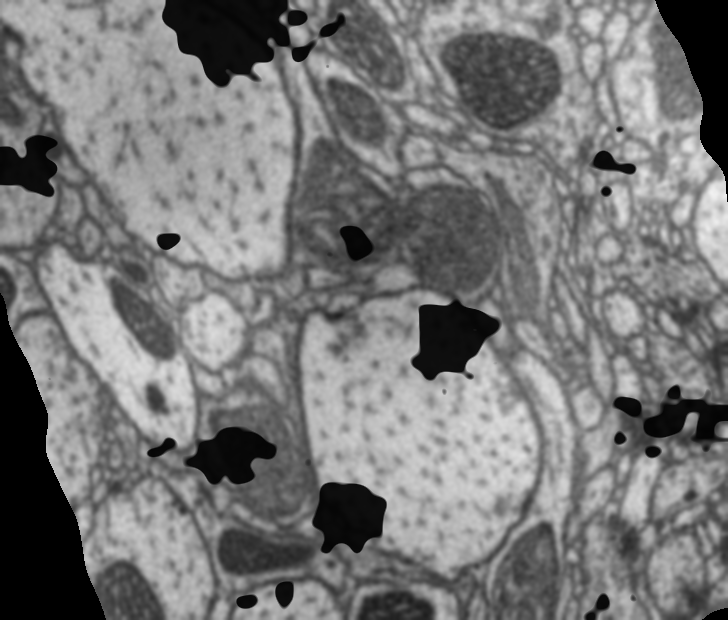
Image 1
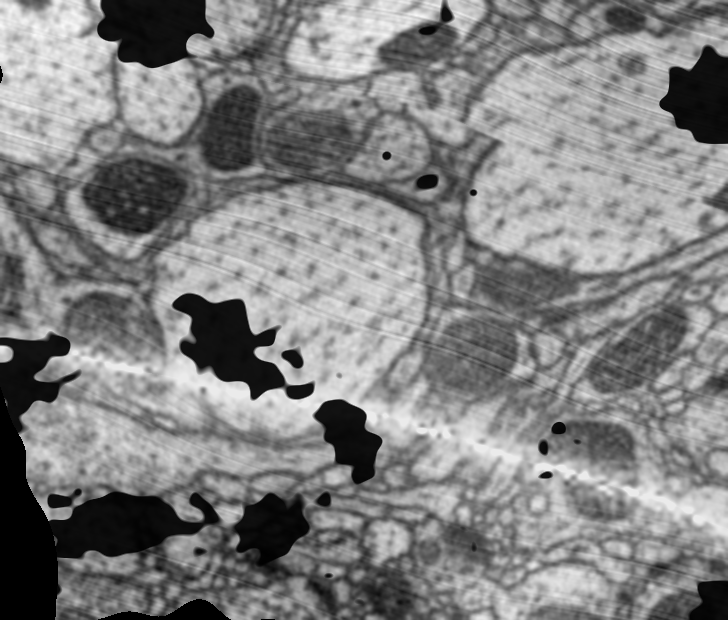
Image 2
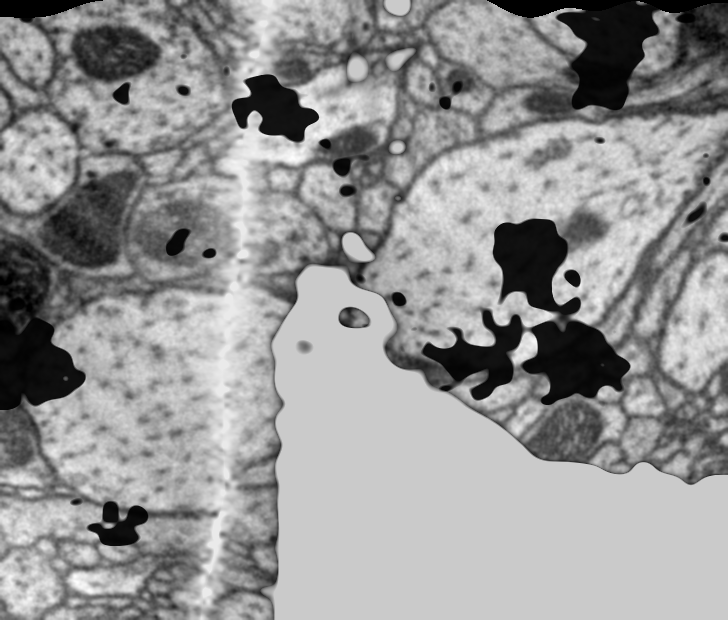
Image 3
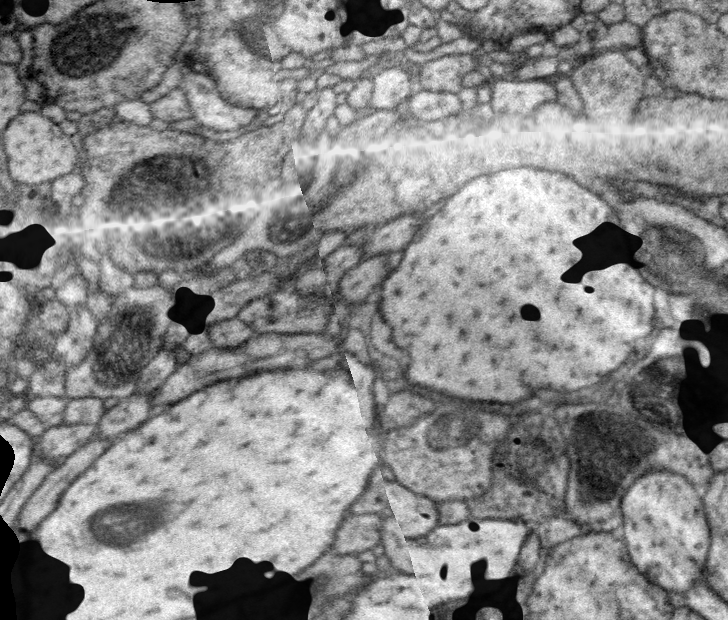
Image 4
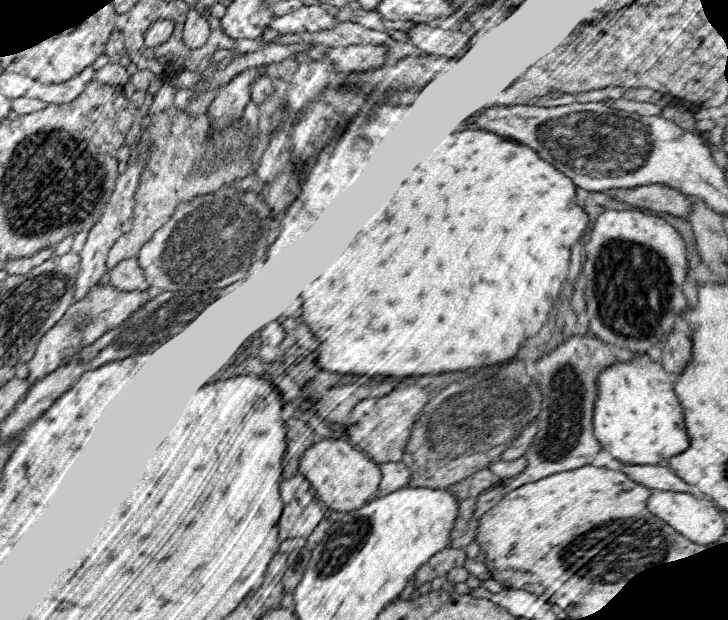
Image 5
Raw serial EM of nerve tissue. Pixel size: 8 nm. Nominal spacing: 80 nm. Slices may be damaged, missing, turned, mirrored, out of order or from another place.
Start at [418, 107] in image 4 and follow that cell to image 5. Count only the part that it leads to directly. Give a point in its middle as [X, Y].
[311, 18]

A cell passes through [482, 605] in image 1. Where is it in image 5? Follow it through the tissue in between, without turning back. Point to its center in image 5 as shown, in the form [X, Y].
[662, 197]

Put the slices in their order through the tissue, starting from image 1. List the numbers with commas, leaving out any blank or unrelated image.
1, 5, 2, 3, 4

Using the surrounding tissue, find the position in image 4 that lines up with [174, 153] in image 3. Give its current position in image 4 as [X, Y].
[545, 541]

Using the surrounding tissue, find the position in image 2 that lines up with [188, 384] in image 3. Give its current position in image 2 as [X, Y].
[302, 276]

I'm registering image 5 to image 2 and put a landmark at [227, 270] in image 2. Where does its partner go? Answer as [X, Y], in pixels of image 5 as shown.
[522, 227]

